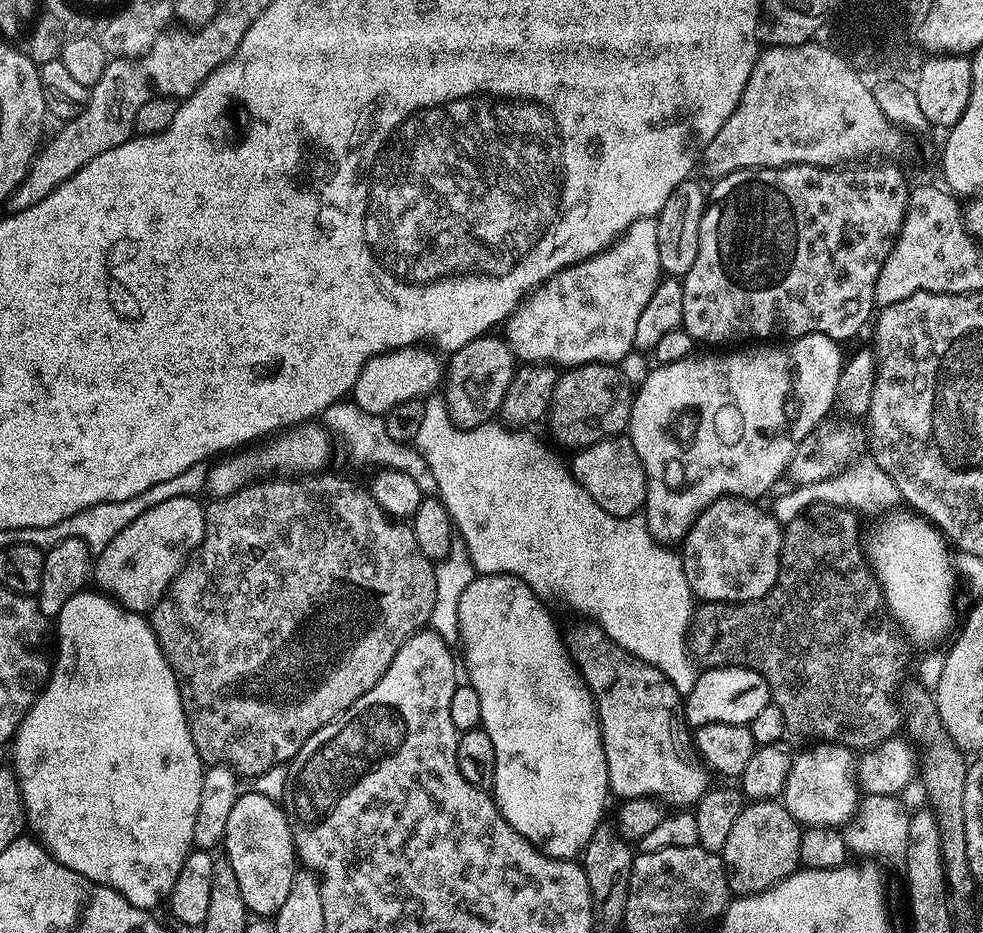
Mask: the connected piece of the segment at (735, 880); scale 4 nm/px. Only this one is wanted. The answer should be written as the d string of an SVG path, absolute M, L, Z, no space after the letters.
M779 799L745 803L726 838L722 853L729 893L736 898L757 896L797 871L801 867L801 831L801 825L796 823Z

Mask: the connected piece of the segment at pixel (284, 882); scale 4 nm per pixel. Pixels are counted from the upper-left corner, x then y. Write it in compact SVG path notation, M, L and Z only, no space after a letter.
M258 793L237 796L226 821L222 852L230 870L234 870L234 878L238 878L238 890L242 890L242 902L246 902L249 913L275 917L290 894L290 882L294 882L298 867L296 844L283 807Z

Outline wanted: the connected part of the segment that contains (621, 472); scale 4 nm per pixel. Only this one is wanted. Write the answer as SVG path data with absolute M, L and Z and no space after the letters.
M605 438L587 448L581 448L570 463L570 475L584 488L590 498L604 512L612 516L635 516L644 507L646 498L646 474L642 462L634 450L632 441L627 438Z

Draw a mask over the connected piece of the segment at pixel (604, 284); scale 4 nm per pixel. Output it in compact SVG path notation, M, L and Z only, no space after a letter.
M655 219L639 220L637 224L628 229L626 235L618 240L611 248L584 260L581 264L573 264L572 267L563 269L552 276L545 284L541 284L535 292L519 307L506 321L506 339L512 347L512 355L520 362L547 362L553 366L575 366L577 364L616 364L627 352L634 348L634 329L638 326L638 317L642 314L643 307L650 300L650 294L660 282L662 273L658 262L658 238L656 234Z

